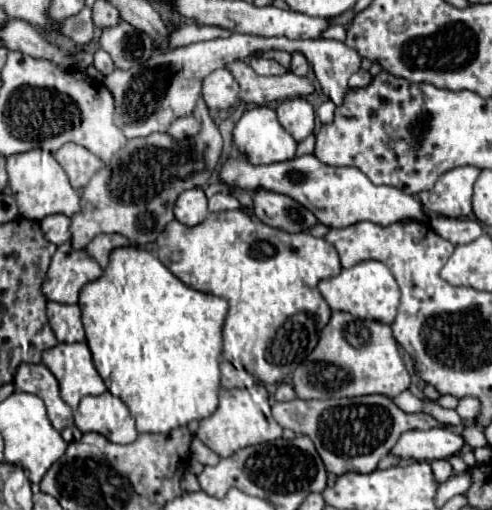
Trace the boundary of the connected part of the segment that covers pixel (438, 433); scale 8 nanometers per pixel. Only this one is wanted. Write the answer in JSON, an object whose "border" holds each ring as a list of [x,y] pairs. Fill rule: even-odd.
{"border":[[[431,428],[431,430],[409,430],[405,432],[393,448],[403,460],[439,460],[451,458],[465,450],[465,440],[461,434],[455,434],[449,428]]]}

